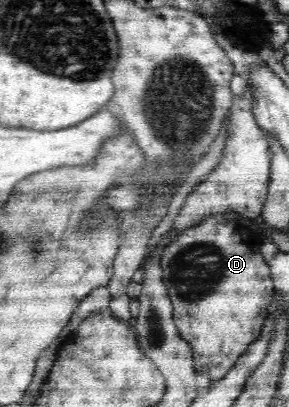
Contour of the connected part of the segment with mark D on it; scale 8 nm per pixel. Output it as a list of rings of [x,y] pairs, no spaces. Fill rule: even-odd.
[[[222,214],[213,215],[200,225],[181,231],[163,248],[165,251],[161,259],[161,273],[173,301],[173,317],[179,336],[191,344],[197,373],[205,373],[205,377],[213,382],[220,380],[249,345],[261,337],[273,297],[269,264],[257,245],[247,244],[247,231],[239,227],[239,223],[225,220]]]

